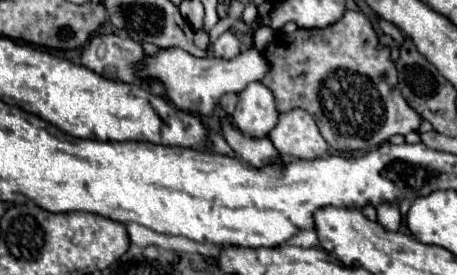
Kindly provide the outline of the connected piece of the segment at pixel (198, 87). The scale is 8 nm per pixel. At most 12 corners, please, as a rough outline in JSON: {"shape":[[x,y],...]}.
{"shape":[[180,48],[146,58],[176,108],[214,112],[224,94],[262,80],[270,64],[250,48],[232,60]]}

